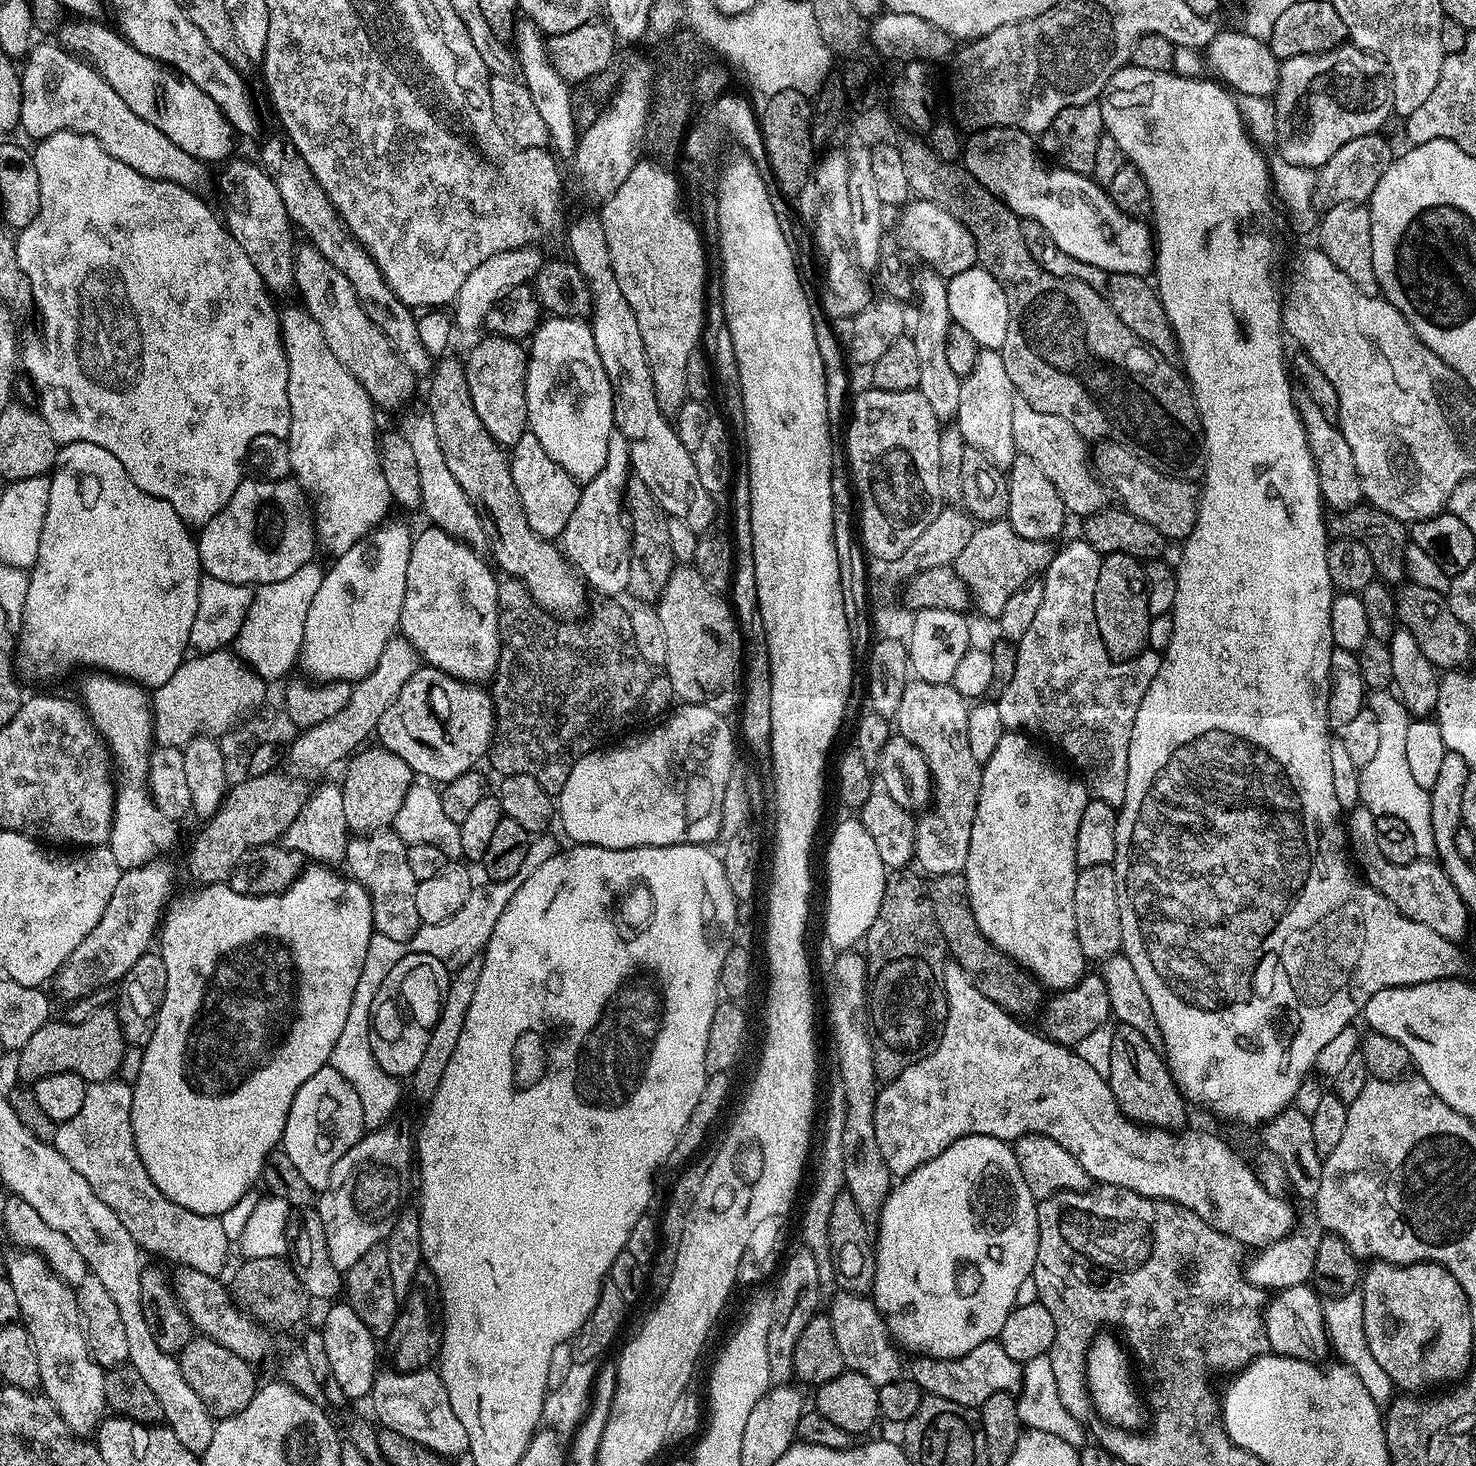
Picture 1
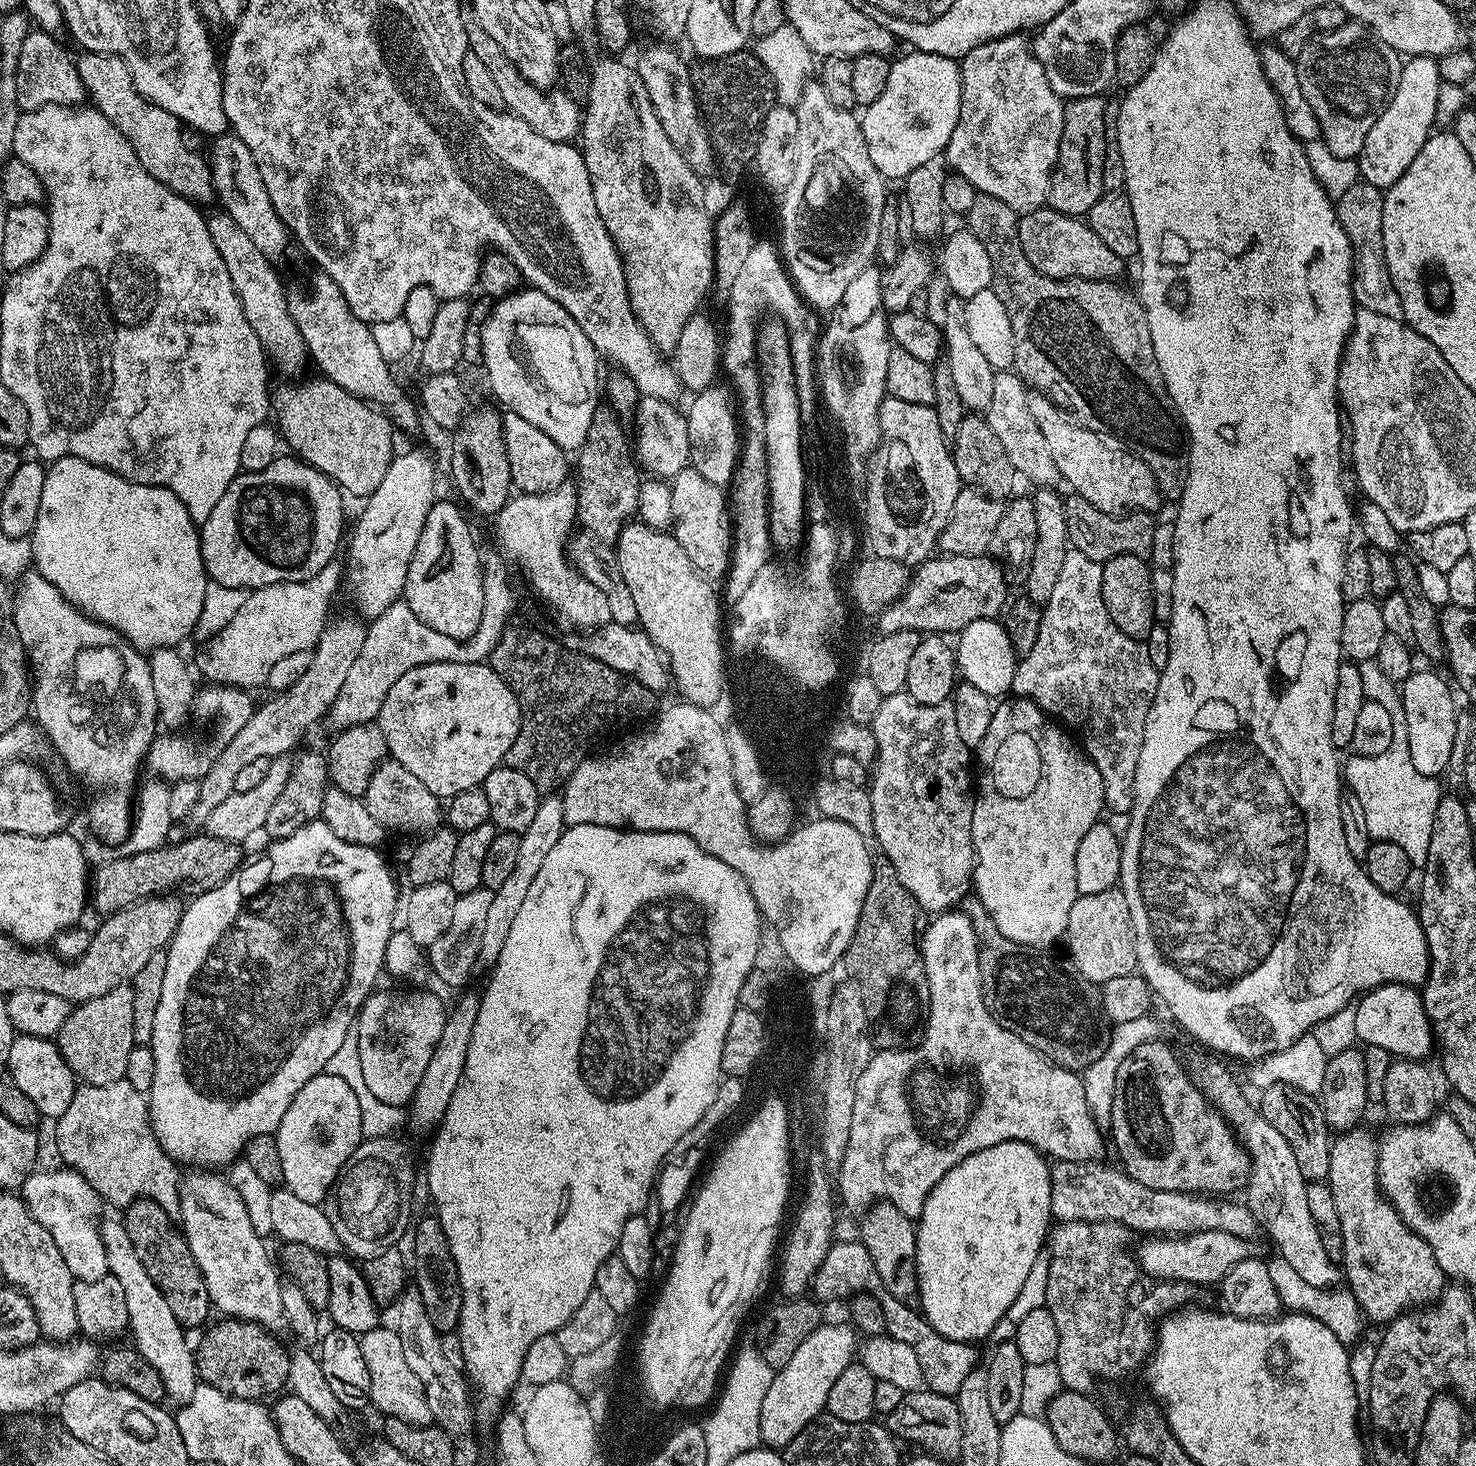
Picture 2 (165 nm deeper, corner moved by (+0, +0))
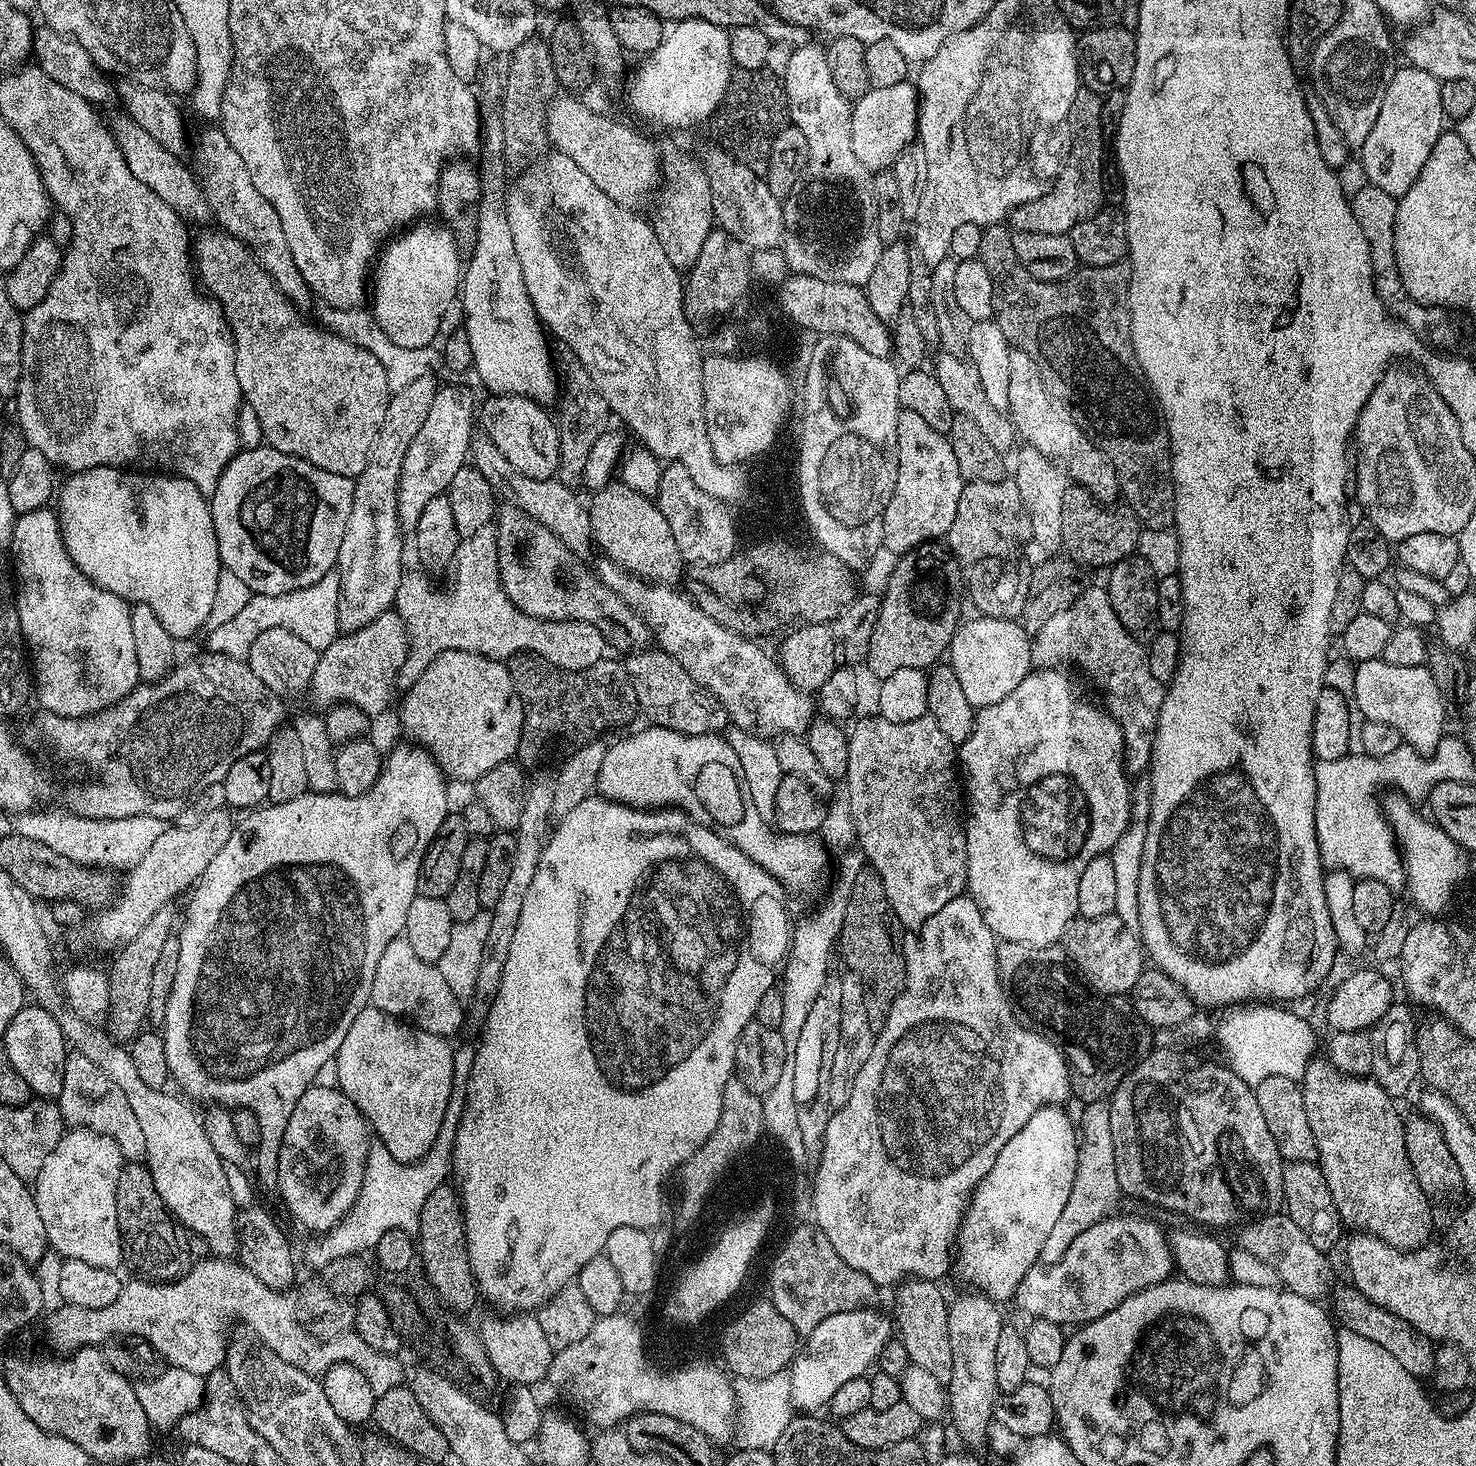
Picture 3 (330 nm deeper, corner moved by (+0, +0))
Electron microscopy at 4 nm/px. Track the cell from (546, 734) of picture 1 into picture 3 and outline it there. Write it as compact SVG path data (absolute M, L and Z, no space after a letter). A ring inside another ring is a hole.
M517 652L507 661L507 666L524 711L524 725L515 754L521 765L538 763L559 736L569 740L569 745L579 746L603 737L603 732L620 728L638 716L632 679L619 659L605 658L594 662L594 666L586 666L586 670L562 670L533 652Z

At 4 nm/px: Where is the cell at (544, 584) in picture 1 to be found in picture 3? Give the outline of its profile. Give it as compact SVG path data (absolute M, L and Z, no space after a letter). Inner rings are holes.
M649 646L636 650L623 661L630 674L636 702L642 716L649 725L678 730L682 734L720 734L729 727L728 712L706 689L698 686L682 666L670 654L661 652L659 647Z

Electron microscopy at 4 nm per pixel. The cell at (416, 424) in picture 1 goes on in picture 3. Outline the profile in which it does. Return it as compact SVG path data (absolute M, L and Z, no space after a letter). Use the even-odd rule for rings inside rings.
M208 126L208 129L201 134L200 141L196 144L196 164L197 169L204 168L202 183L215 223L220 223L217 225L223 231L229 232L231 236L237 236L243 244L248 246L256 256L256 261L266 270L266 274L270 274L274 286L282 290L282 294L290 303L301 310L307 309L307 304L313 303L314 297L312 291L308 289L308 283L302 278L298 266L294 264L294 254L290 254L290 242L286 242L286 234L282 234L282 218L278 218L278 210L274 210L274 206L270 206L270 202L266 202L266 198L258 194L258 186L254 186L250 178L250 170L246 170L246 162L242 162L238 150L230 146L226 134L219 127Z

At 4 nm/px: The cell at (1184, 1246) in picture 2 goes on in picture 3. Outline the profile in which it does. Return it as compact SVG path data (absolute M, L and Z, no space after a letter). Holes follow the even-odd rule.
M1109 1214L1104 1219L1094 1222L1090 1230L1082 1230L1074 1242L1058 1258L1058 1262L1045 1264L1032 1268L1022 1278L1022 1282L1016 1290L1014 1304L1017 1304L1028 1318L1049 1320L1061 1326L1083 1326L1102 1318L1114 1306L1126 1302L1136 1292L1146 1290L1155 1284L1161 1284L1169 1279L1174 1272L1174 1261L1170 1247L1169 1237L1152 1220L1143 1220L1140 1216L1116 1216Z

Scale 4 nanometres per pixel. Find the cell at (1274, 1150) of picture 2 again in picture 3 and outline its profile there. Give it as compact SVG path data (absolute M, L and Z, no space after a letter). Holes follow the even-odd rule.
M1345 1286L1340 1293L1337 1291L1335 1319L1341 1329L1362 1334L1362 1338L1370 1338L1372 1342L1378 1342L1410 1375L1417 1378L1431 1377L1434 1372L1437 1345L1422 1330L1410 1326L1400 1316L1396 1316L1387 1308L1380 1308L1374 1302L1367 1300L1357 1288Z

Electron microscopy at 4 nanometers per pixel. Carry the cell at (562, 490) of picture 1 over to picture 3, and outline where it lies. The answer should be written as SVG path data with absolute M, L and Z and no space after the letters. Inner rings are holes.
M492 394L478 408L478 424L483 435L498 446L498 450L522 474L535 480L551 480L560 466L560 433L555 419L548 417L549 409L528 396Z

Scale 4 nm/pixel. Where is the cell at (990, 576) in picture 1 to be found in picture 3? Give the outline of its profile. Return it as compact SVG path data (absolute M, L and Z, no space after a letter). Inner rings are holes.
M863 596L853 600L851 606L835 620L827 620L821 624L805 624L792 630L797 632L787 633L789 636L780 644L778 663L793 686L811 693L814 688L812 676L829 676L838 666L856 666L859 660L861 663L867 657L870 622L875 621L878 600L877 597Z

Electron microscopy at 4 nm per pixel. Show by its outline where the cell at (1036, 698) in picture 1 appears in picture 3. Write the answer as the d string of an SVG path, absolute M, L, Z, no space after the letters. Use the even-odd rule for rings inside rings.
M1085 587L1084 593L1073 604L1066 606L1066 610L1058 610L1058 614L1047 620L1042 630L1035 632L1031 641L1032 662L1036 668L1060 668L1068 666L1064 664L1073 664L1074 667L1081 668L1104 691L1103 703L1108 713L1120 723L1122 730L1124 771L1132 778L1140 778L1136 776L1143 772L1145 775L1152 767L1152 752L1156 749L1156 723L1162 710L1166 685L1154 678L1145 645L1135 640L1126 630L1126 626L1118 622L1118 614L1114 614L1114 606L1110 606L1107 587Z

